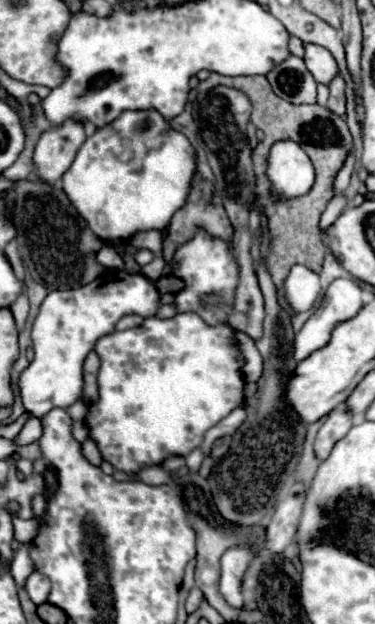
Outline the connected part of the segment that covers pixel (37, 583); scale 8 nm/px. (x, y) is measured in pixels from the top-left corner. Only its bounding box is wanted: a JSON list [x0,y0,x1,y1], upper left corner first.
[26,572,50,606]

